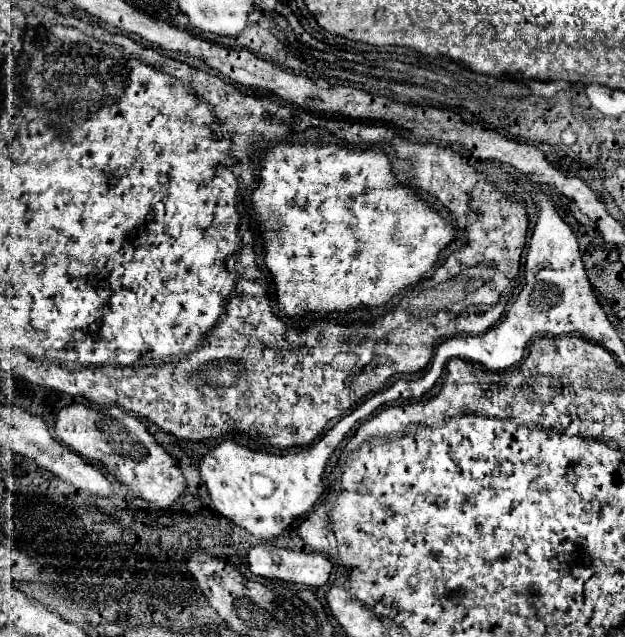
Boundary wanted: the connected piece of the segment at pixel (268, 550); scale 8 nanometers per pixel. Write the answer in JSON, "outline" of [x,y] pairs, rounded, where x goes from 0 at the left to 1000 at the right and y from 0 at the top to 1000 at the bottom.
{"outline":[[[414,854],[405,857],[395,870],[398,879],[398,895],[405,904],[414,907],[427,907],[427,911],[456,911],[456,914],[469,914],[469,917],[488,917],[488,920],[520,920],[526,914],[530,904],[530,882],[510,870],[510,867],[472,867],[472,863],[456,863],[456,860],[443,860],[437,854]]]}

